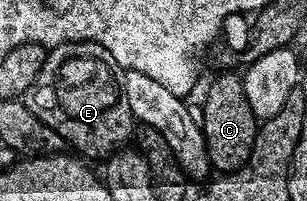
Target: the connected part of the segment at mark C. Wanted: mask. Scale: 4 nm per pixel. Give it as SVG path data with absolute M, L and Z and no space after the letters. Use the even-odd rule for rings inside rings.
M224 72L208 86L204 94L204 148L208 165L216 172L239 170L250 156L252 145L256 139L258 119L250 108L250 100L246 100L246 88L243 77L236 72Z

